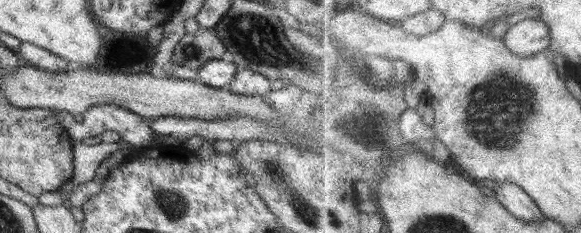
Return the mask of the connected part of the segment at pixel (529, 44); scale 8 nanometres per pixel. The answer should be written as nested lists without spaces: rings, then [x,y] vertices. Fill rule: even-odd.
[[[526,19],[513,25],[504,34],[507,47],[523,58],[535,57],[553,44],[553,33],[547,21]]]

